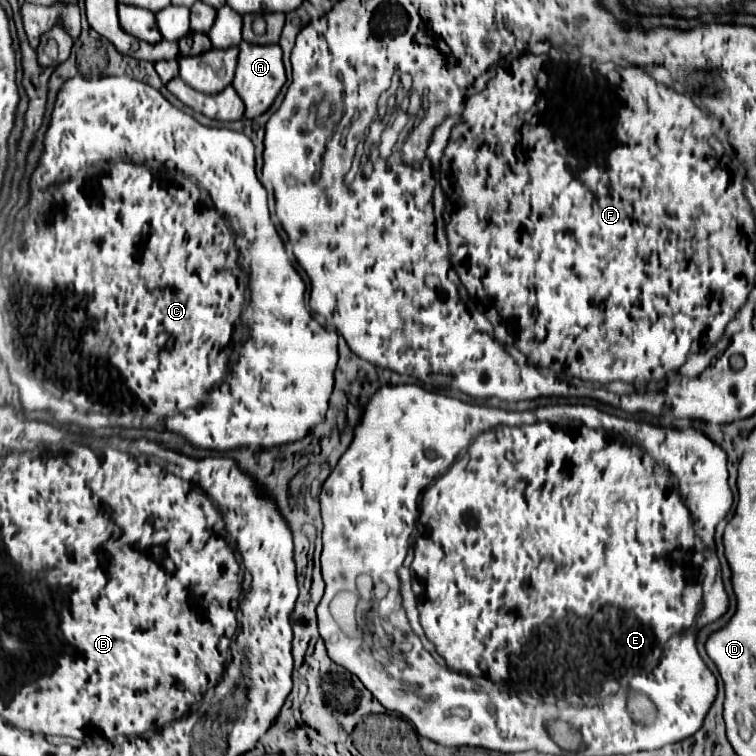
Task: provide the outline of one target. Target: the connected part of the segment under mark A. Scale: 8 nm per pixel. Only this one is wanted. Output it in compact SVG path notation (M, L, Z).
M241 41L233 87L245 103L245 117L255 119L261 113L265 113L279 95L283 85L285 85L285 67L281 61L280 45L251 45Z

